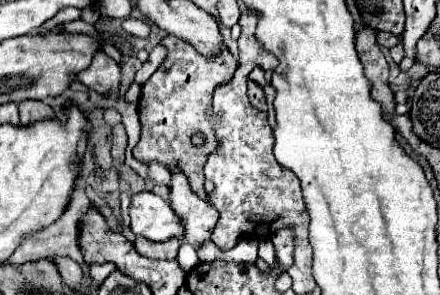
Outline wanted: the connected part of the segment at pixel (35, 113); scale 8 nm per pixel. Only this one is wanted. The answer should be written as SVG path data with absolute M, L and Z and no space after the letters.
M22 100L22 104L18 104L18 108L20 108L20 122L22 124L30 124L34 120L54 116L54 110L46 102L40 102L40 100Z

